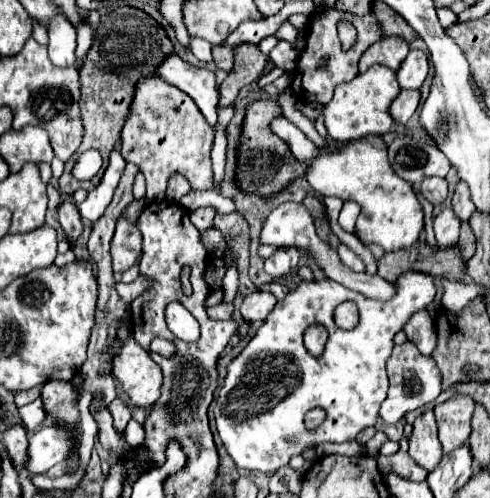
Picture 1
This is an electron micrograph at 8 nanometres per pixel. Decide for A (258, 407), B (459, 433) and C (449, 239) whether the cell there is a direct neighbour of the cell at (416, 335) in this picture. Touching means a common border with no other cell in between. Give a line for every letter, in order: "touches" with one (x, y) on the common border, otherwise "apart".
A: touches (411, 316)
B: apart
C: apart

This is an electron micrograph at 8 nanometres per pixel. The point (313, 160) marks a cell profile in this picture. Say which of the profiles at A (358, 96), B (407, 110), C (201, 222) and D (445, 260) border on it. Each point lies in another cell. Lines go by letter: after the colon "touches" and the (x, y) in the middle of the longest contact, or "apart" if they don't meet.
A: touches (364, 136)
B: apart
C: apart
D: touches (401, 248)

